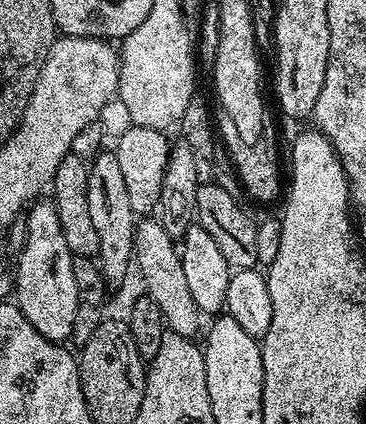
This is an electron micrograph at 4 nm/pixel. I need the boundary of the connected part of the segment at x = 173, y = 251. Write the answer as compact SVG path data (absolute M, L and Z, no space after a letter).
M140 219L135 222L133 251L135 268L140 268L140 273L148 284L147 296L152 297L154 303L158 303L158 311L162 311L165 326L178 335L195 338L195 333L200 329L202 314L190 295L189 285L186 284L180 258L181 250L177 242L170 239L170 235L160 226L159 220Z

